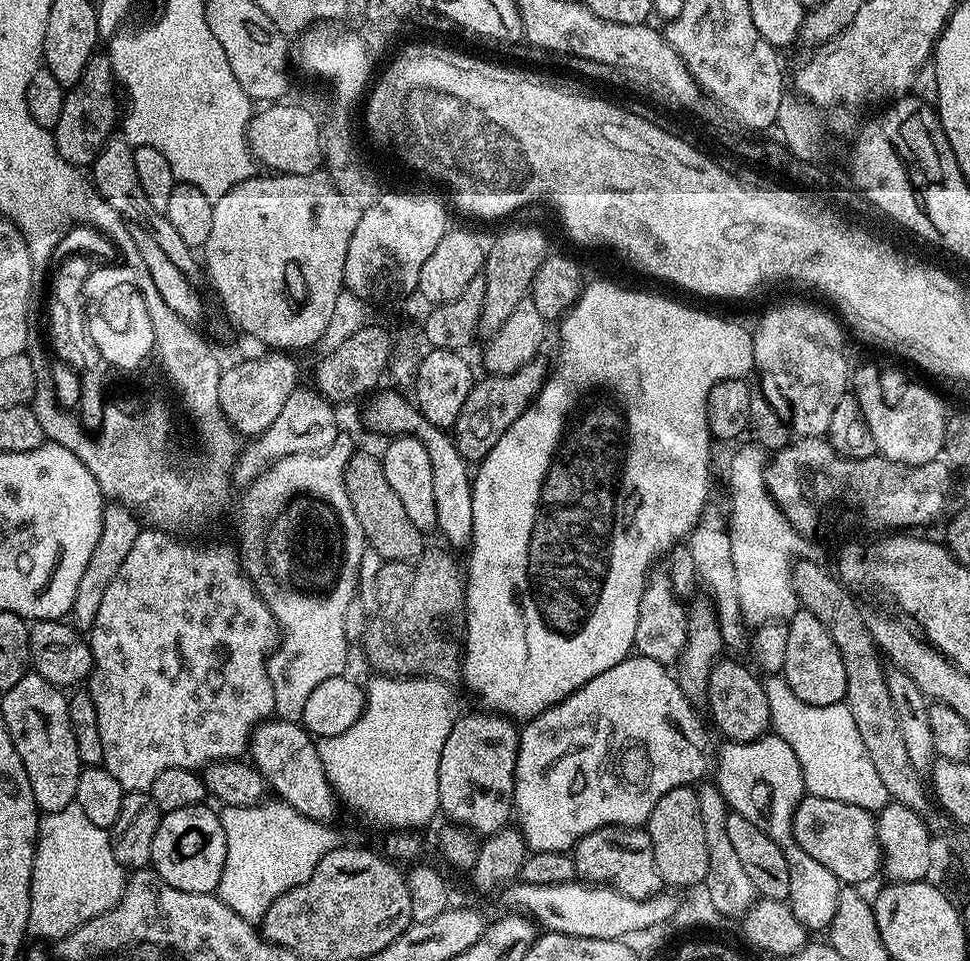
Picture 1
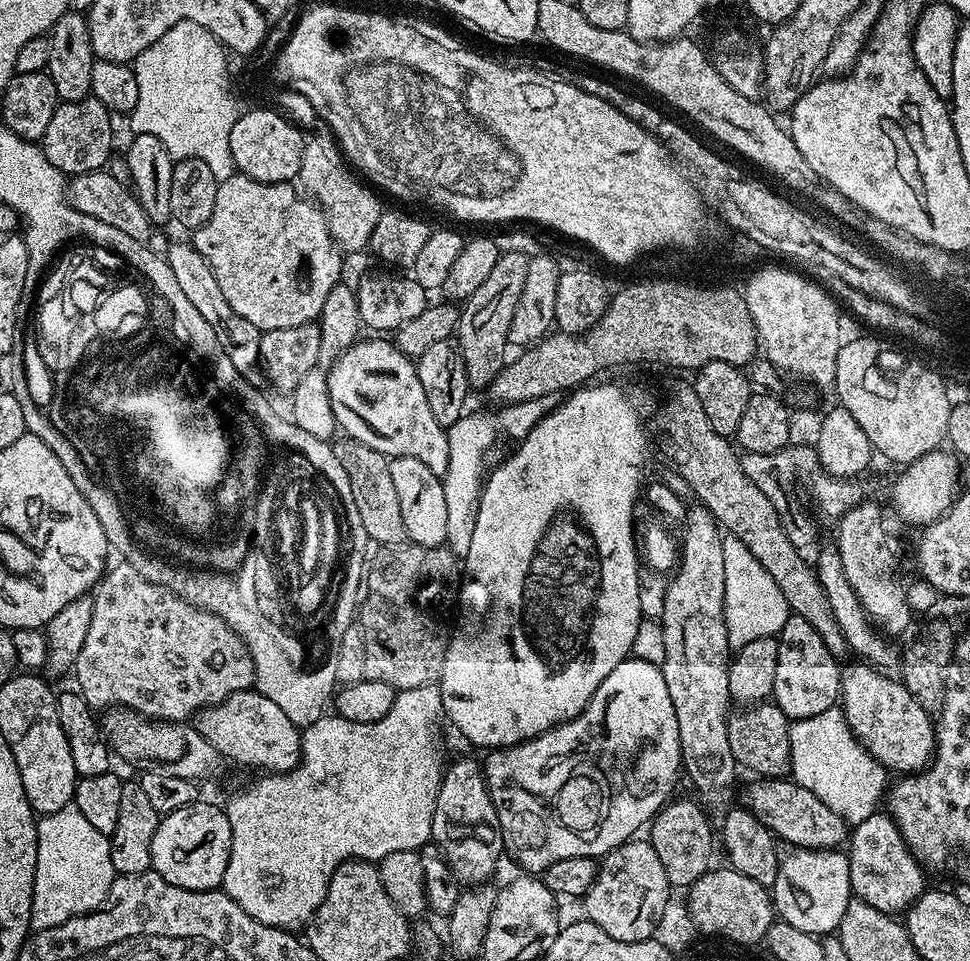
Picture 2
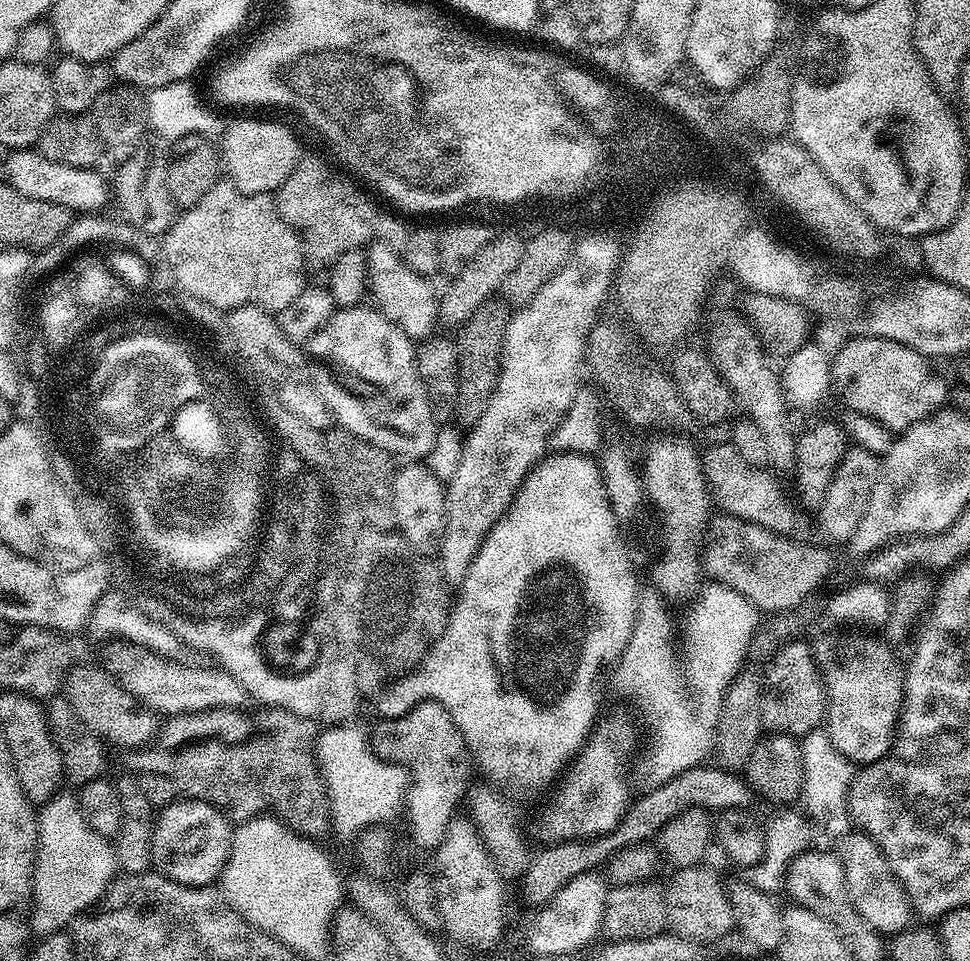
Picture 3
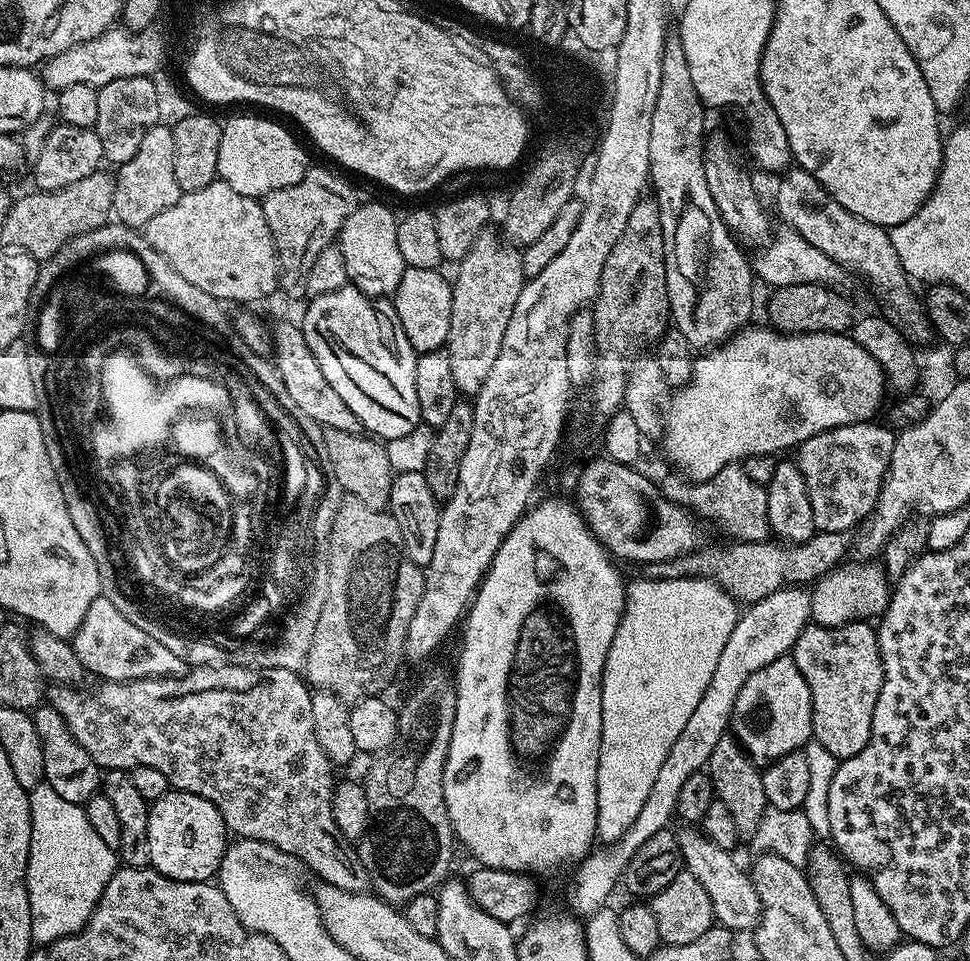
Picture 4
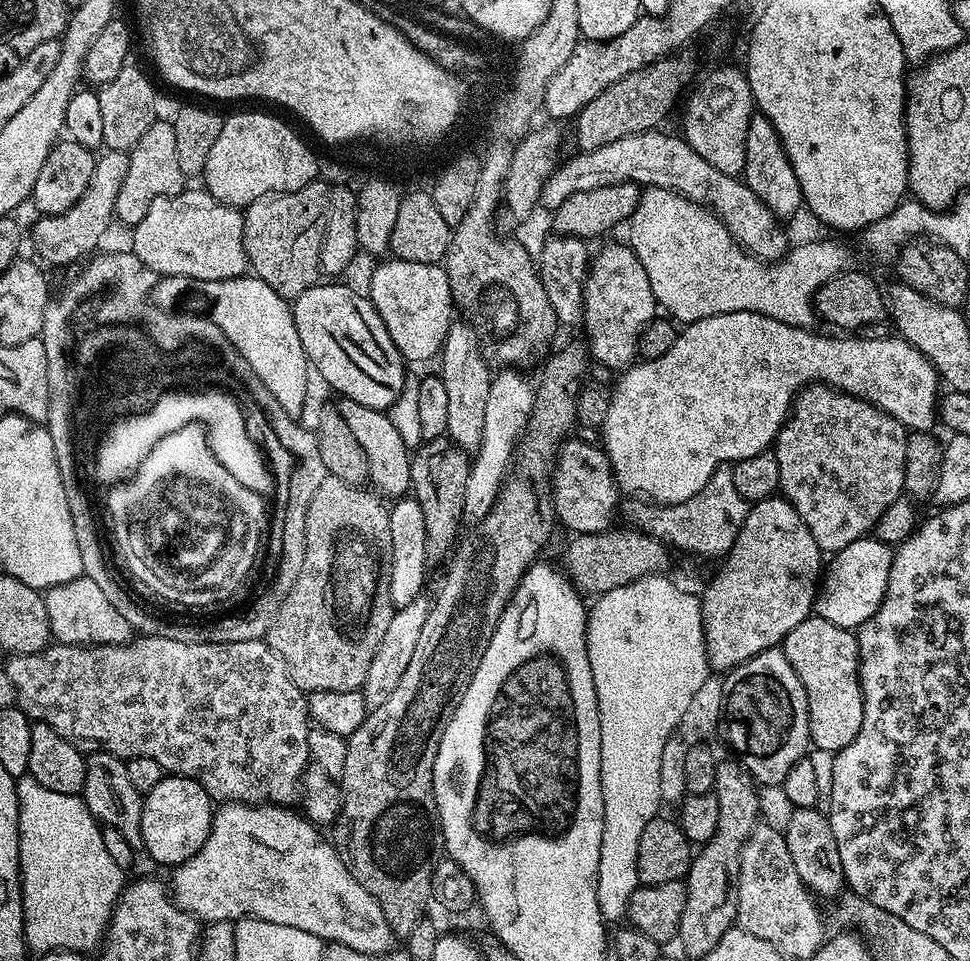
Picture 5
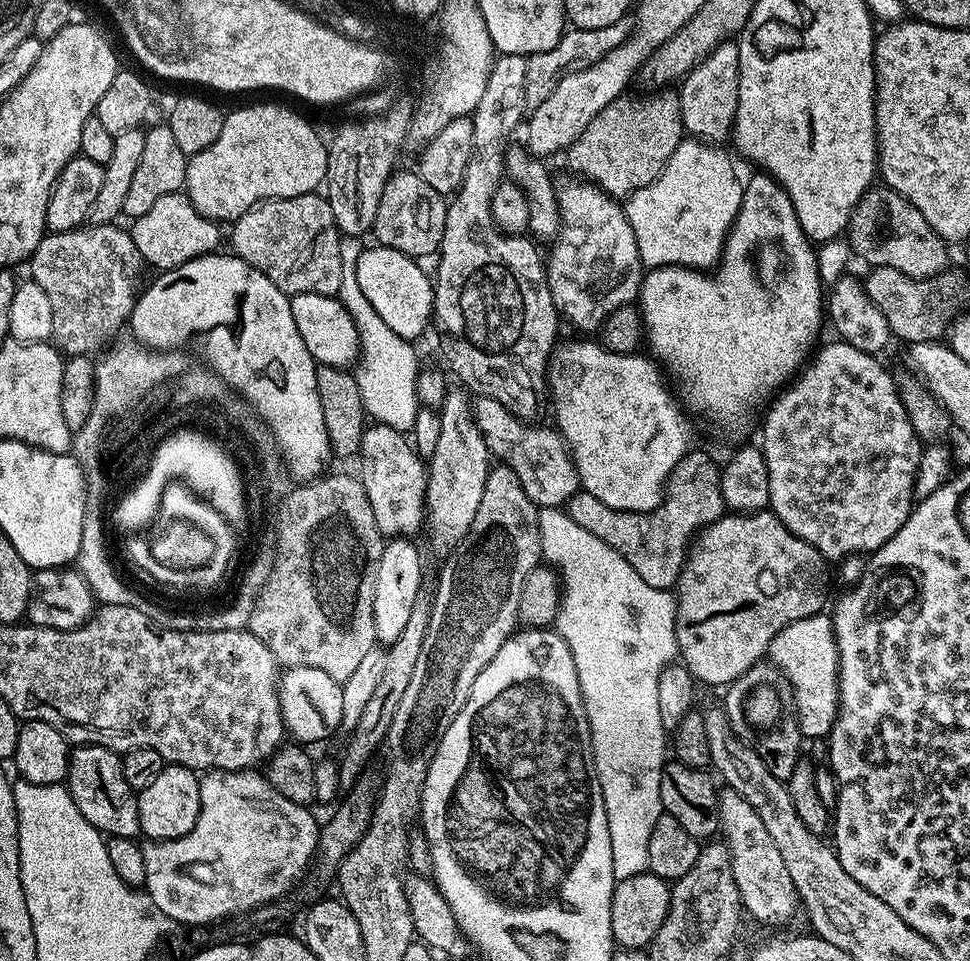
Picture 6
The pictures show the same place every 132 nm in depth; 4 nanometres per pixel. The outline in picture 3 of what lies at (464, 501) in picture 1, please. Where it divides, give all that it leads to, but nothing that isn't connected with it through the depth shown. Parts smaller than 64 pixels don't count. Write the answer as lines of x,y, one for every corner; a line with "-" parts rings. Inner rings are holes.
364,307
340,308
333,312
330,322
308,340
306,352
310,357
312,376
339,427
350,430
393,457
427,458
435,444
438,421
432,415
428,395
416,369
414,341
375,307

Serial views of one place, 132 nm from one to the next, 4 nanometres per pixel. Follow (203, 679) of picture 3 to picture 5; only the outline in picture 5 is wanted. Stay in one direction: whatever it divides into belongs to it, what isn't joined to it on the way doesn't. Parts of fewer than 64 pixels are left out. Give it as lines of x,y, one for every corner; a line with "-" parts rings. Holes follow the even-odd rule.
83,575
77,580
59,584
43,593
46,602
46,618
50,618
53,637
62,644
126,644
133,639
134,629
114,605
106,598
106,593
90,577

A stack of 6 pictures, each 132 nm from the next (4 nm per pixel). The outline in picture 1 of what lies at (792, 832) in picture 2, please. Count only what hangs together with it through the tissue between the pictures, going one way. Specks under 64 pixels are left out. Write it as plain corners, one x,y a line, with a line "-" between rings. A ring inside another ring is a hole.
805,794
798,802
794,822
792,823
794,838
810,858
822,862
834,878
838,878
844,886
864,886
867,880
872,880
882,868
882,853
878,834
876,833
876,816
867,812
862,806
850,806
850,802
834,802
834,798
818,798

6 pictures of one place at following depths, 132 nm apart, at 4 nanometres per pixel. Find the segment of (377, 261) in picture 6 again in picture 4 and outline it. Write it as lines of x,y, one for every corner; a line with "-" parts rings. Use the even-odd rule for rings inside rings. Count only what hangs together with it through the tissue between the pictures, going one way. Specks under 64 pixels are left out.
405,267
402,282
398,282
394,293
396,323
402,326
410,346
418,354
441,351
448,342
452,286
449,277
442,273
435,268

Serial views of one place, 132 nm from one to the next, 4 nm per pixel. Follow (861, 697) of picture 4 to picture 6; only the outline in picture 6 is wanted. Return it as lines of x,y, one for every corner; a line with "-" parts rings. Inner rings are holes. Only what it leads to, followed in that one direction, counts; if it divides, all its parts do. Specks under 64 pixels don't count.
828,614
802,618
798,622
790,622
778,634
774,634
774,642
770,642
767,659
775,664
776,669
790,682
792,699
796,702
796,719
800,722
801,737
812,740
827,738
832,735
832,727
836,722
836,712
840,708
840,658
836,645
836,631
832,625
832,617

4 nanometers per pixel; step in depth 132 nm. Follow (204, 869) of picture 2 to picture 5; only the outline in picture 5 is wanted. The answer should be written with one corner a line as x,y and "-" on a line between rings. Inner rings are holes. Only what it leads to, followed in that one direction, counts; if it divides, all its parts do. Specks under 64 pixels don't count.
166,774
154,790
143,793
142,799
143,851
154,863
185,864
206,846
206,838
212,832
214,801
201,784
185,776

